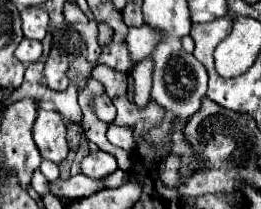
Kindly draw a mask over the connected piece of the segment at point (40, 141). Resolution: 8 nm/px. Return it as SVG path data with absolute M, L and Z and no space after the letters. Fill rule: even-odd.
M39 110L33 126L33 138L45 160L59 164L67 158L69 154L67 128L65 128L65 122L61 122L59 112Z

